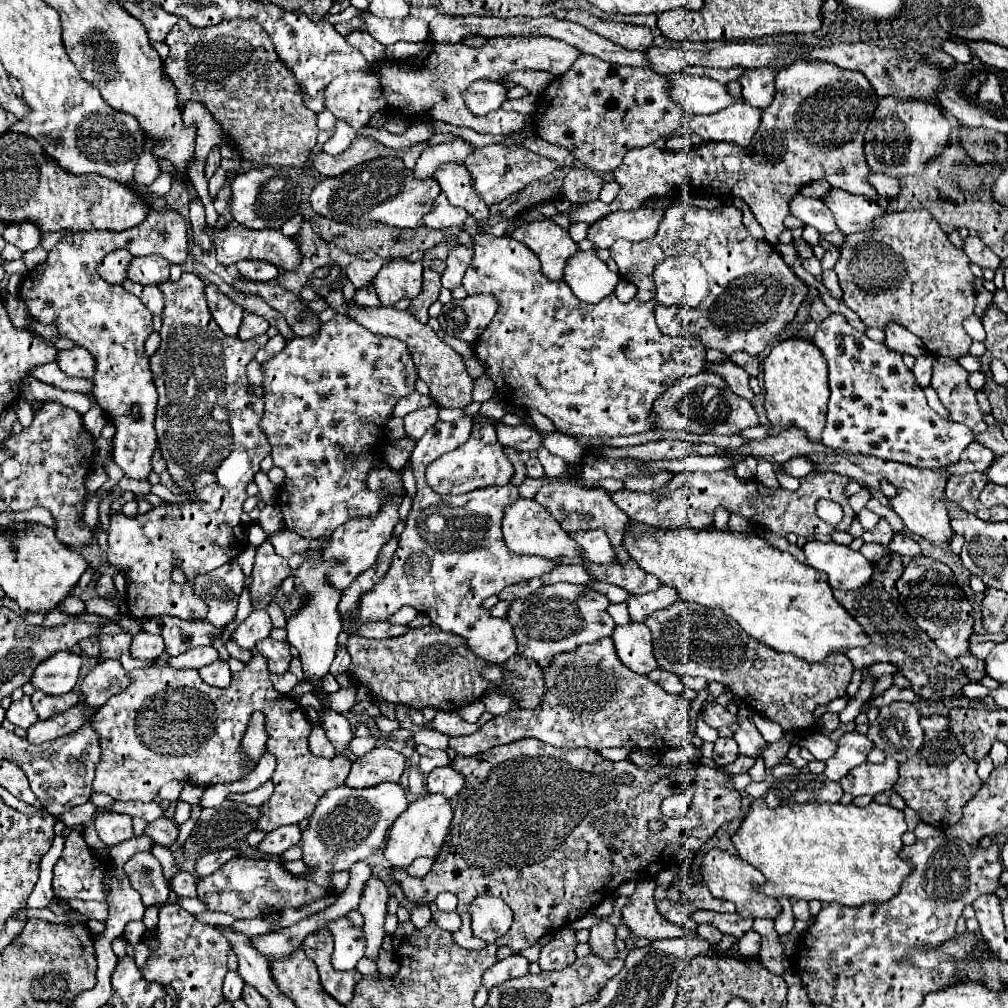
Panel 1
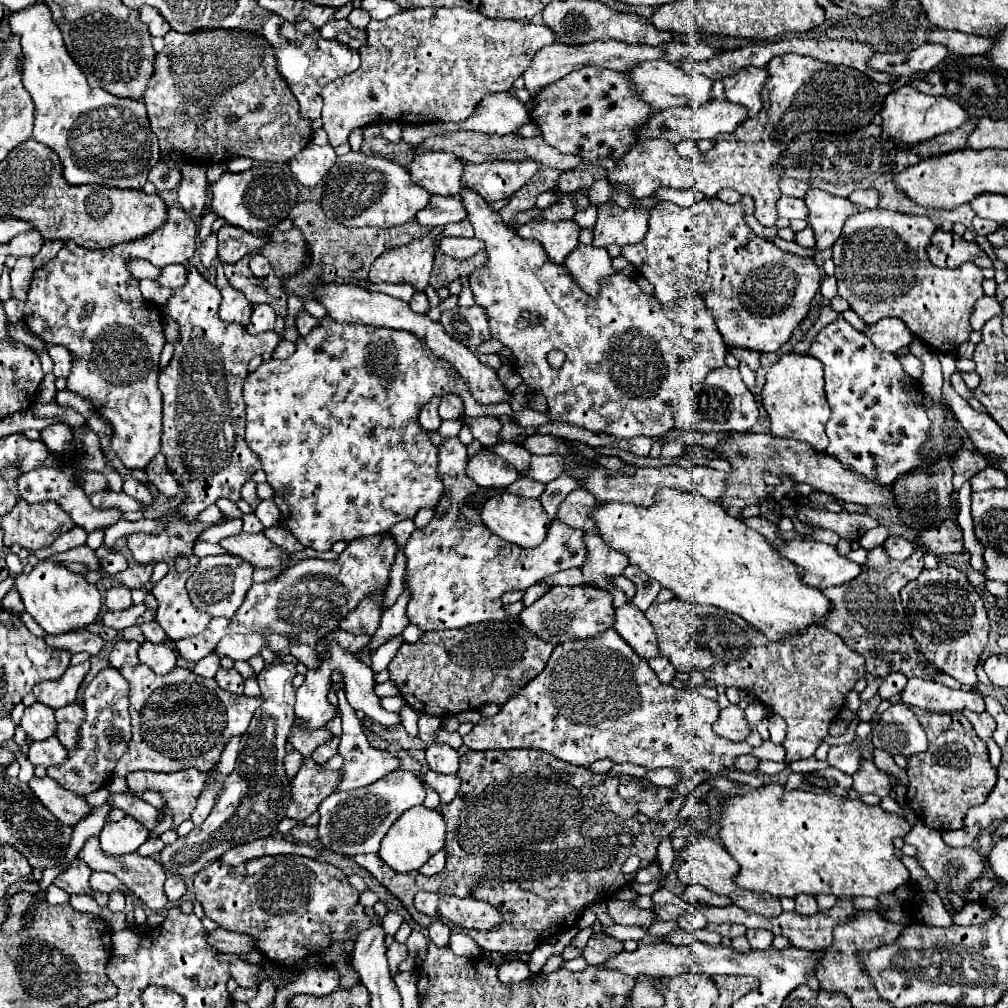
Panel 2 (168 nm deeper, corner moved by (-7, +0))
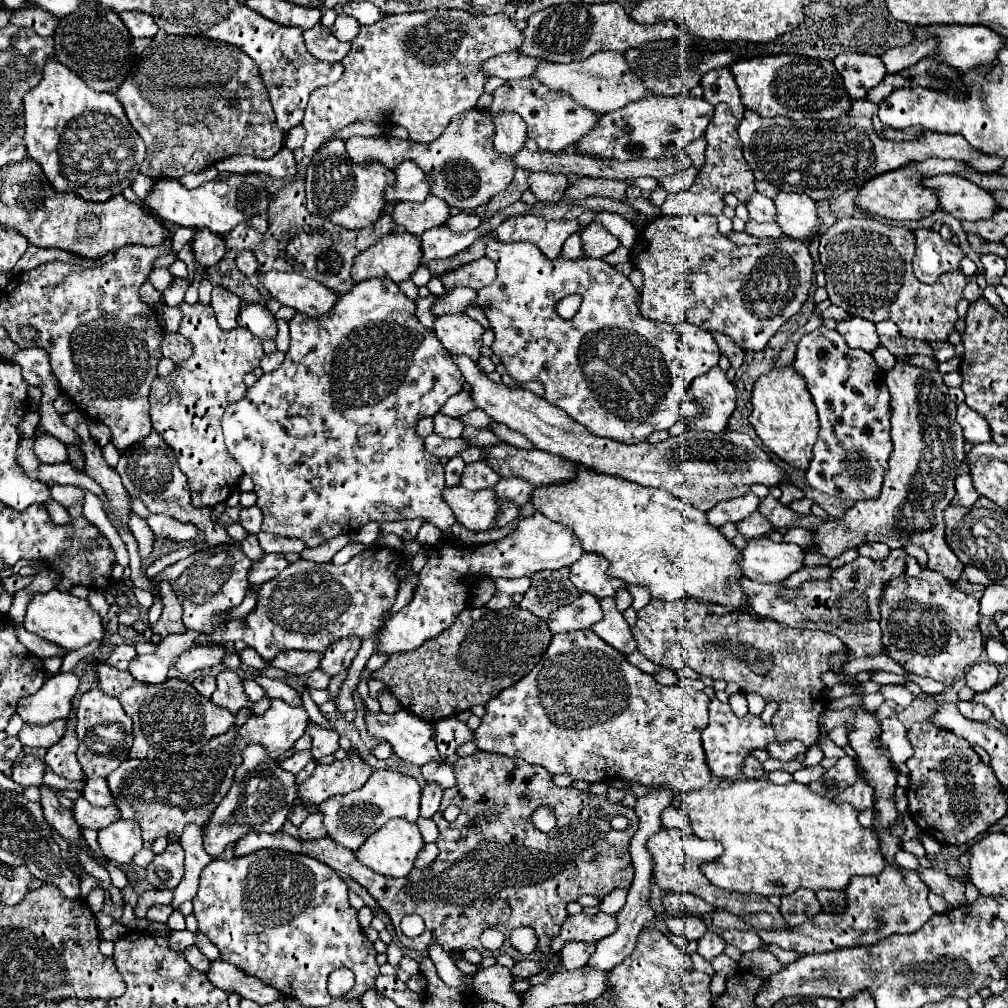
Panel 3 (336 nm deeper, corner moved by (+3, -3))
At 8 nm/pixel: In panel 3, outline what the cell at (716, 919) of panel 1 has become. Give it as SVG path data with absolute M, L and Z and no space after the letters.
M707 931L706 934L698 941L697 952L706 958L712 960L714 956L718 956L722 950L726 948L726 942L722 942L720 934Z

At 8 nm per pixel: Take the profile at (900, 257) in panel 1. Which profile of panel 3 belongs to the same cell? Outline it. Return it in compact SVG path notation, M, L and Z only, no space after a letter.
M838 218L822 236L820 236L820 262L824 264L826 290L832 304L844 308L848 316L858 316L870 322L892 320L900 334L906 338L918 338L924 342L946 340L958 320L956 306L962 300L962 290L966 286L966 276L960 270L942 274L934 284L922 284L912 274L912 256L914 256L914 232L906 226L888 226L872 218Z

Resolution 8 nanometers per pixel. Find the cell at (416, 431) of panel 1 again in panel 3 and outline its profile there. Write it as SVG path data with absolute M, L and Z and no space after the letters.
M460 392L460 394L452 396L452 398L440 408L440 412L442 412L444 416L460 418L460 416L468 414L468 412L474 410L474 408L476 408L476 404L474 404L474 400L470 398L470 394L468 394L468 392Z

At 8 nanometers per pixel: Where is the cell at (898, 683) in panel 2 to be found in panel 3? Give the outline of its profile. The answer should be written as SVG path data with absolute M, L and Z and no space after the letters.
M886 684L886 686L880 688L880 694L886 700L892 700L892 702L896 702L902 708L906 708L914 700L914 696L904 686L900 686L900 684Z

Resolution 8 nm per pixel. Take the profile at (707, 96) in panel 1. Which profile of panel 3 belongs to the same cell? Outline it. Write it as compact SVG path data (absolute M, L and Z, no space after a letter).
M594 52L590 58L580 60L580 62L570 62L570 64L554 64L554 62L544 62L538 66L534 74L540 82L554 90L566 90L570 96L580 102L582 106L606 114L614 112L616 108L624 108L626 104L634 100L642 100L646 96L652 96L648 92L646 84L632 76L630 66L626 64L624 52Z

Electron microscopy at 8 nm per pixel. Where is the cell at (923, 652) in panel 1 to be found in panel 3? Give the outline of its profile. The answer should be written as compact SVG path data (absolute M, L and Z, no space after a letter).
M892 550L886 560L868 560L858 556L854 562L834 570L832 578L826 582L802 582L798 588L786 588L782 584L758 584L754 580L742 580L742 590L748 594L750 610L760 618L772 618L790 628L822 630L838 636L848 650L860 656L886 654L880 632L880 600L882 588L894 578L902 576L906 570L906 550Z

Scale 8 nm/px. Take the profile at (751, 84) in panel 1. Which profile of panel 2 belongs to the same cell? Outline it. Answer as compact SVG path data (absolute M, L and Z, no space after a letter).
M744 67L732 77L724 77L724 91L728 101L744 105L748 117L760 113L760 85L764 85L764 69Z

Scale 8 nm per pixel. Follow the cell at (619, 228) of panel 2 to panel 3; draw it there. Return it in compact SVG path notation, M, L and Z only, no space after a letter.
M600 222L588 224L580 232L580 238L582 238L582 248L588 258L604 258L606 254L614 252L620 246L620 240L614 234L610 234Z

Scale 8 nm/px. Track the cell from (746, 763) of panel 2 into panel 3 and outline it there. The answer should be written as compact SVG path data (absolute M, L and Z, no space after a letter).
M748 756L748 758L746 758L746 764L742 766L740 776L742 776L742 778L762 778L762 776L764 776L762 764L760 764L756 758Z

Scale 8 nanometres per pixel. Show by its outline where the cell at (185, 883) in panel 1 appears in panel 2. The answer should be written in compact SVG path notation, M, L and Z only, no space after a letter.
M170 875L170 877L166 879L166 883L164 883L164 893L166 893L166 897L168 897L172 903L176 903L176 901L186 893L186 885L184 885L182 877Z

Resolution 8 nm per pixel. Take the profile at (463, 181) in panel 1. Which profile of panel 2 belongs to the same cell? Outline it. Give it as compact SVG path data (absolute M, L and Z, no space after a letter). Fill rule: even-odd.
M462 191L460 197L476 237L486 243L488 253L488 265L470 277L476 305L486 311L492 337L512 351L516 373L524 377L526 385L542 389L546 395L550 419L580 425L594 433L606 431L620 439L636 435L656 437L674 429L674 411L680 391L692 389L696 383L704 381L710 371L726 365L728 347L716 329L712 313L704 309L702 297L688 297L664 305L658 303L656 297L646 295L632 277L622 273L608 275L600 285L600 293L586 297L570 271L564 265L552 263L538 241L522 239L514 233L480 195ZM552 349L566 353L566 361L558 371L550 369L546 361Z

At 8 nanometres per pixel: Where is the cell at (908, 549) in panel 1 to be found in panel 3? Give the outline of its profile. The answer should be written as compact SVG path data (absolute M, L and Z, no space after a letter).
M882 542L862 544L858 550L860 550L862 556L868 556L868 558L872 558L872 560L884 560L884 556L890 554L890 548L886 548L886 544L882 544Z

